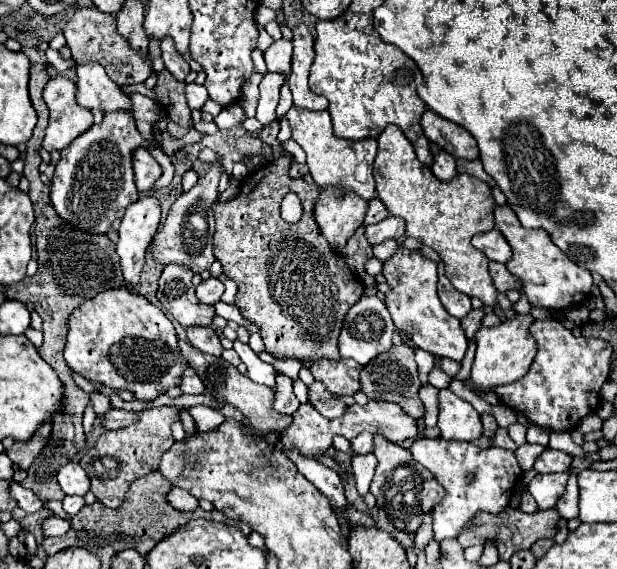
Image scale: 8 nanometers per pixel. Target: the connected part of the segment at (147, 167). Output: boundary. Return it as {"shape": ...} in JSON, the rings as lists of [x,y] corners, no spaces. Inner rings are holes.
{"shape":[[[145,148],[135,150],[133,168],[135,168],[135,182],[137,182],[139,192],[149,192],[151,186],[161,176],[161,166],[157,164],[157,160]]]}

